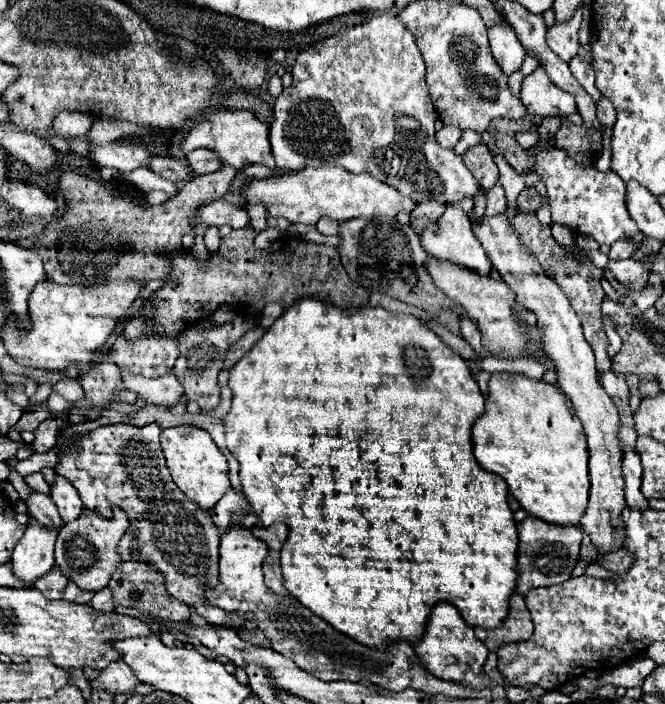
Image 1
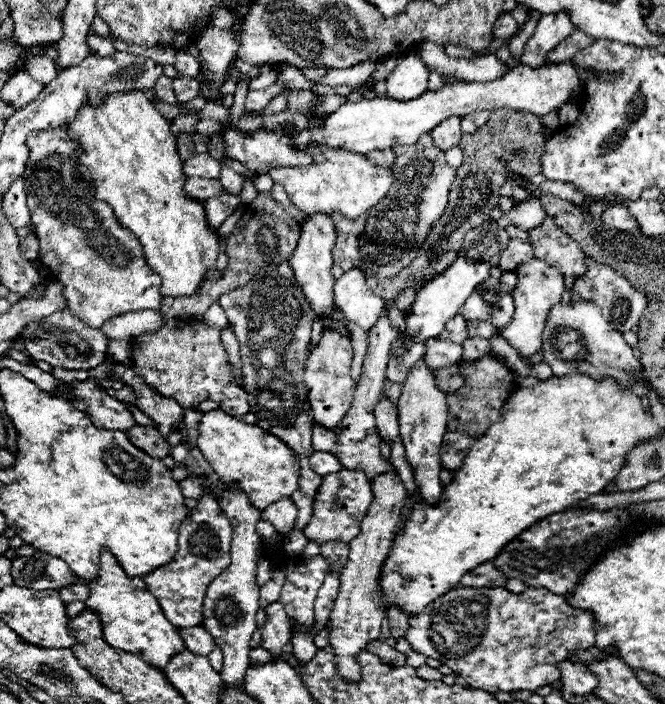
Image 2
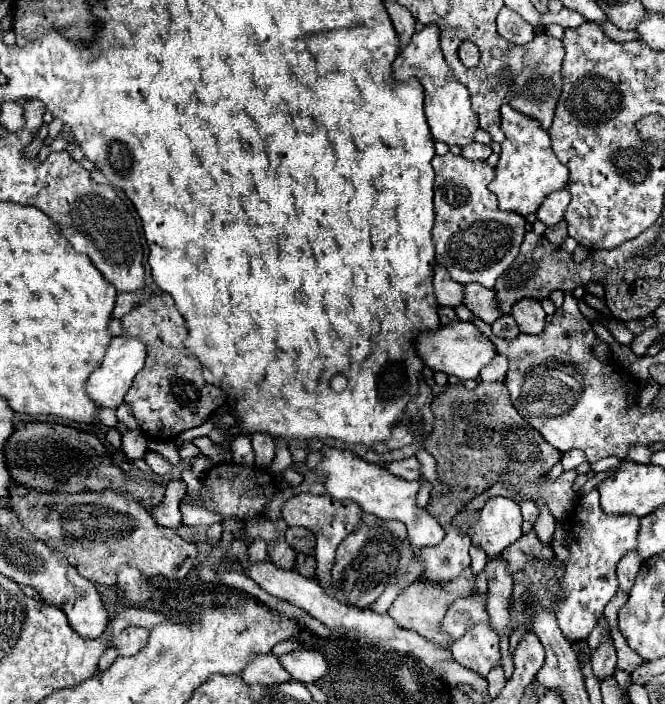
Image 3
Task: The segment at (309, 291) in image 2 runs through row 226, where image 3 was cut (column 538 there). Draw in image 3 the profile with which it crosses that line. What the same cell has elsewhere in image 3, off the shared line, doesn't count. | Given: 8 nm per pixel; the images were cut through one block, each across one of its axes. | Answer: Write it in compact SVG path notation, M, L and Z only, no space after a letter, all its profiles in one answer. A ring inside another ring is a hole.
M524 298L512 308L512 316L524 334L540 334L546 324L546 312L538 300Z

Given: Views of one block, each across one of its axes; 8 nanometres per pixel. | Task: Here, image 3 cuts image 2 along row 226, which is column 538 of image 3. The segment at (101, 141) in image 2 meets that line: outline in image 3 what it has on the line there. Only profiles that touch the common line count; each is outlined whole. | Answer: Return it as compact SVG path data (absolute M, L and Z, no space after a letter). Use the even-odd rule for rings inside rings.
M508 104L500 108L502 114L502 132L506 140L502 142L500 160L496 164L496 176L490 182L490 190L498 196L498 208L516 212L520 216L534 214L544 198L556 190L566 188L568 184L568 168L556 158L550 146L550 136L540 128L540 124Z

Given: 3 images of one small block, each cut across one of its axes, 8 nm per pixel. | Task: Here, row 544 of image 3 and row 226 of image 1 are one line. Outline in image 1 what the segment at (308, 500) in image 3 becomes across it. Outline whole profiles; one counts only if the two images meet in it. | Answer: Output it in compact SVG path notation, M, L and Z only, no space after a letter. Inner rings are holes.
M322 218L318 224L316 224L318 232L326 234L326 236L336 236L338 234L338 222L332 220L332 218Z

